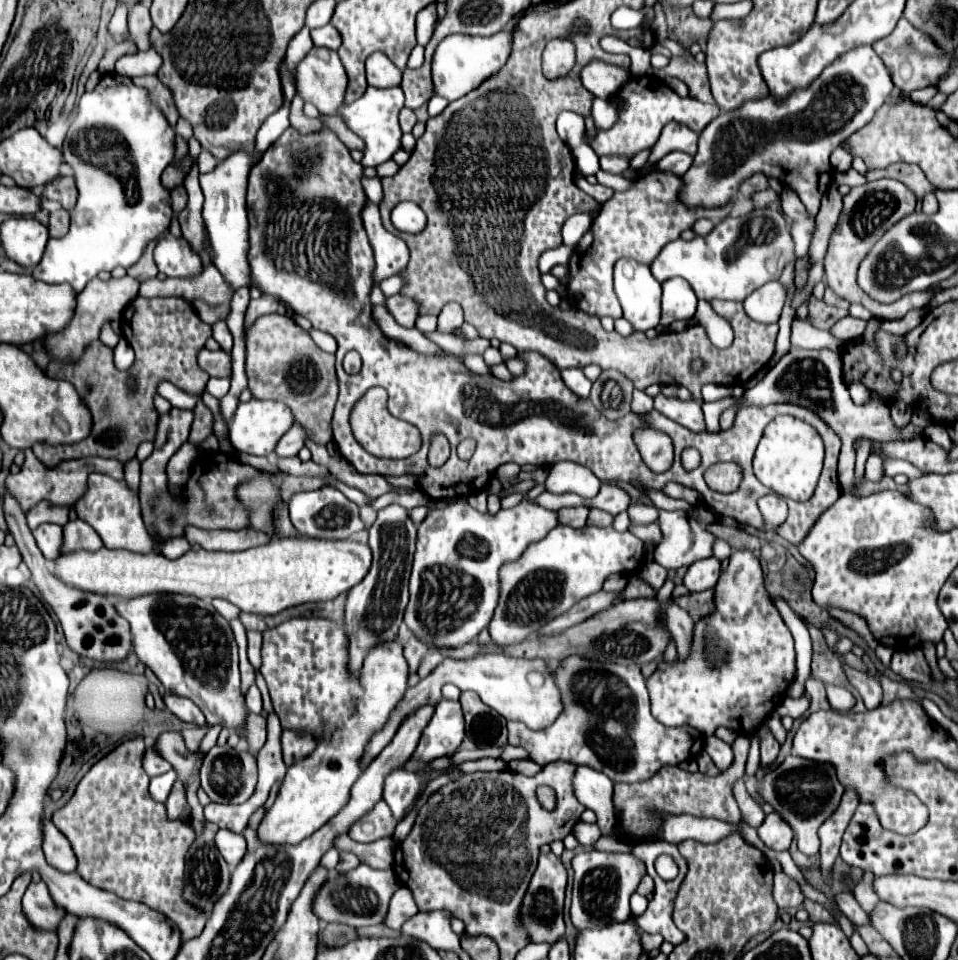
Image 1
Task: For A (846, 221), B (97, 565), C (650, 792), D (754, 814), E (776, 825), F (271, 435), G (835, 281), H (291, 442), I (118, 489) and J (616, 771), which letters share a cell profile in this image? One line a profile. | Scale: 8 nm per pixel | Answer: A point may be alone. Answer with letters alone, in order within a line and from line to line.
A G
B
C
D
E
F
H
I
J

